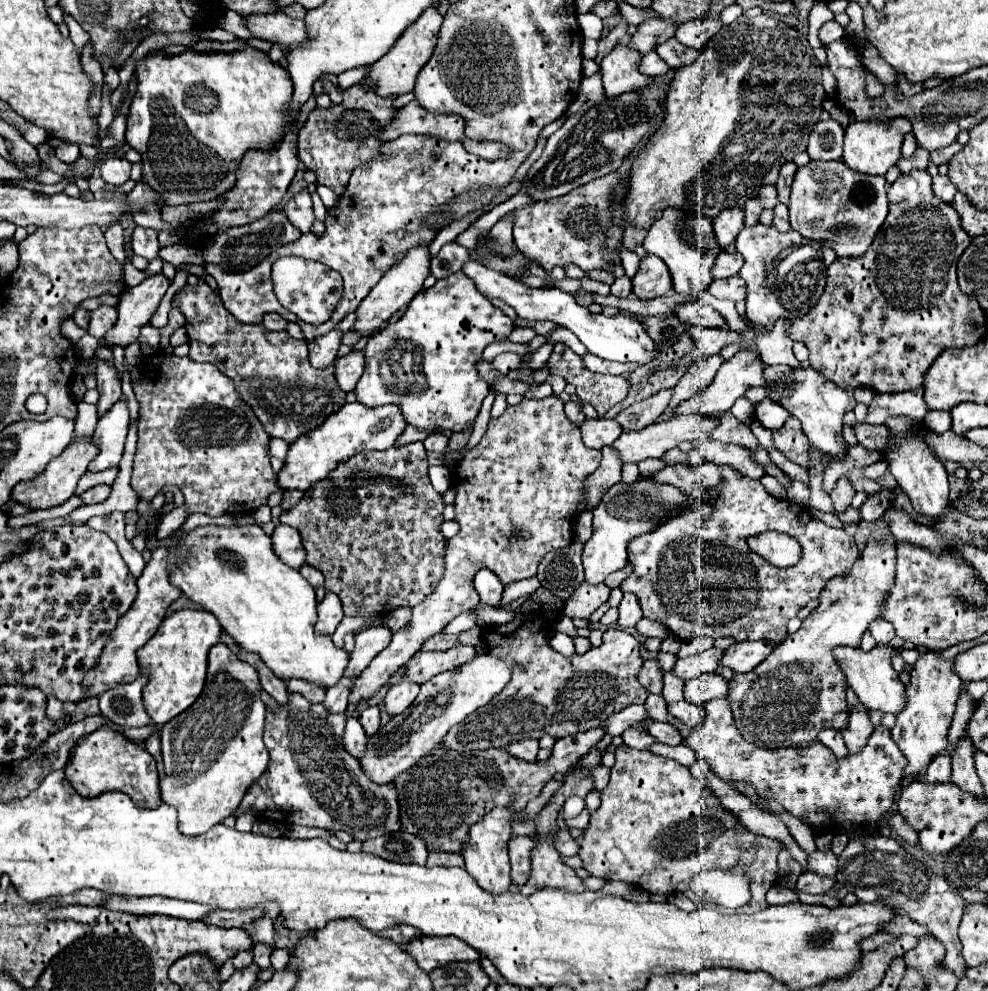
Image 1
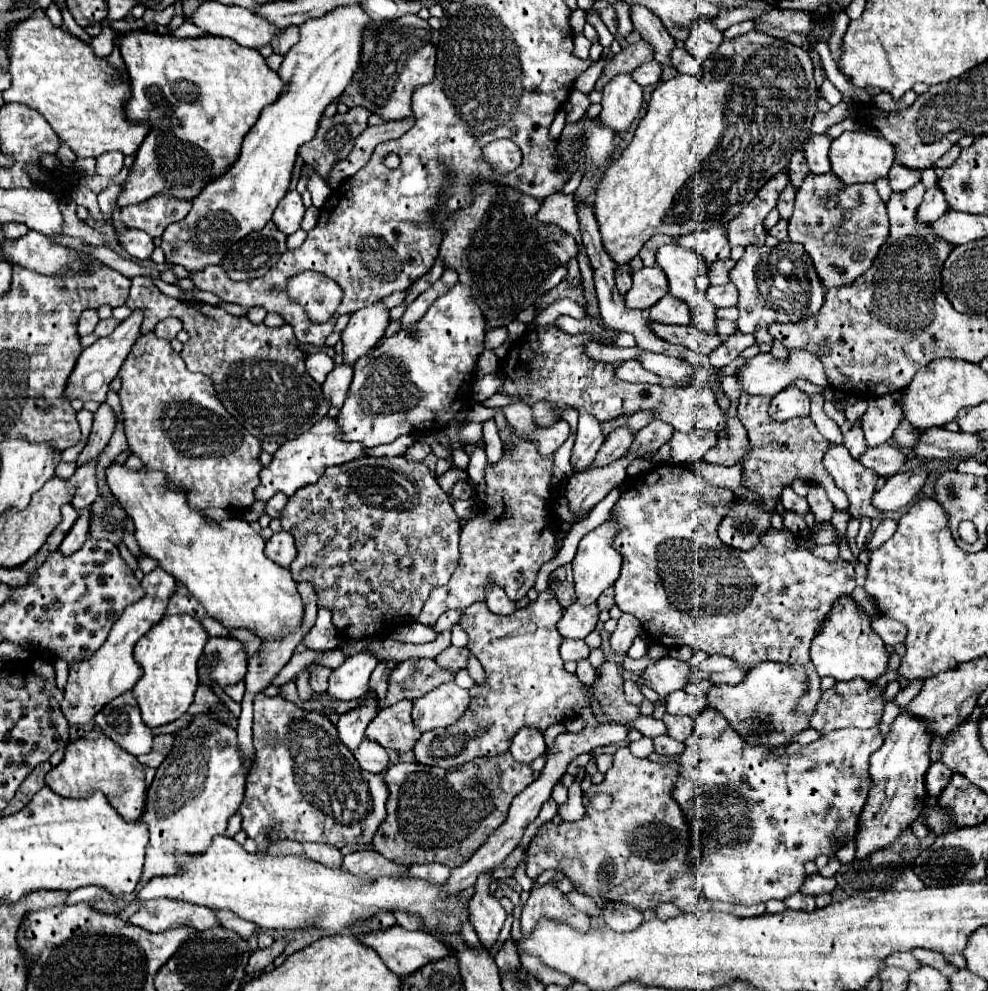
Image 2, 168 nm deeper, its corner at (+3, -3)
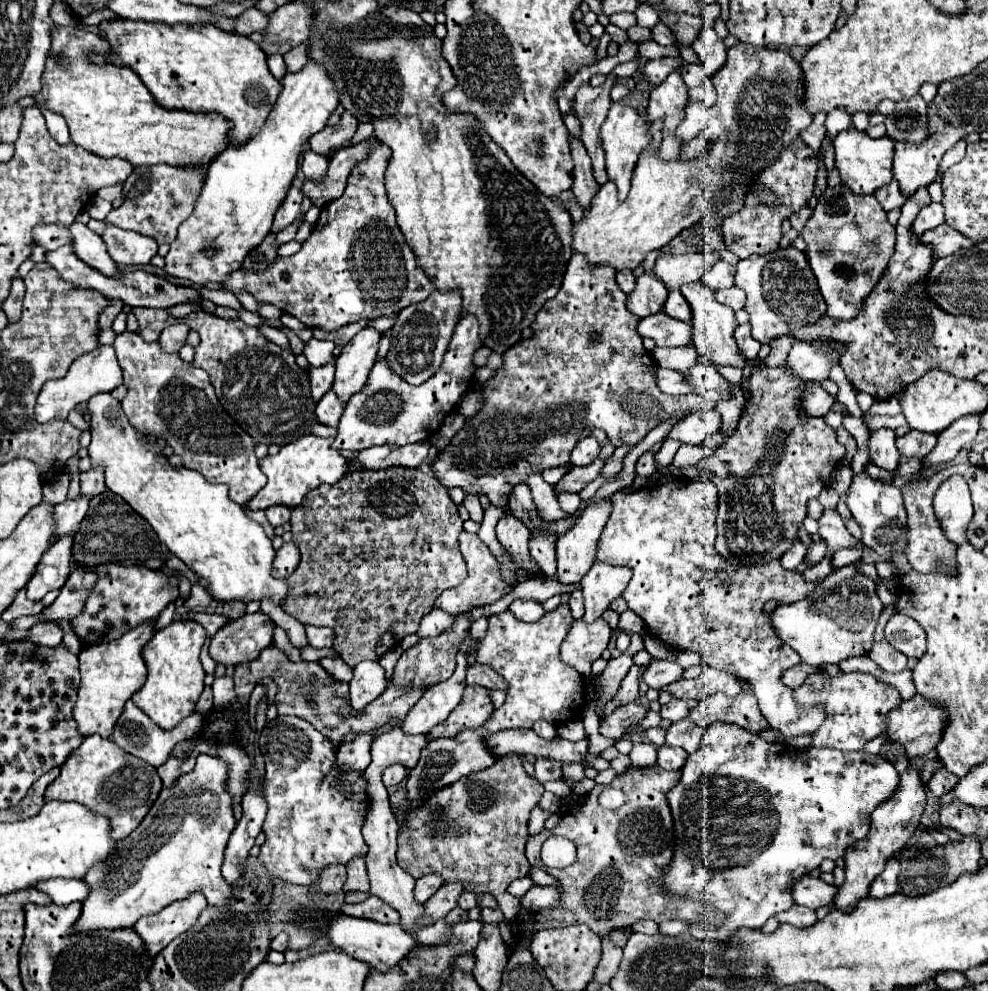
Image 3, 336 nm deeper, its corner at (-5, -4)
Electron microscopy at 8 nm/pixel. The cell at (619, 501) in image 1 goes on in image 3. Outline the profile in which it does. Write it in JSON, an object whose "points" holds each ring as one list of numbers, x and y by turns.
{"points":[[594,564,590,572,582,578,582,592,586,614,584,622,594,622,608,610,608,606,622,596,630,582,632,570,608,564]]}

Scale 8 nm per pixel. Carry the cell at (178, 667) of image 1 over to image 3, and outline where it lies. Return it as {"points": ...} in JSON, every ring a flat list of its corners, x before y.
{"points":[[172,622,156,632,142,648,142,658,148,668,148,680,142,690,132,696,132,702,146,712,160,728,172,730,182,718,190,716,204,690,204,668,200,664,200,650,206,642,206,630,198,622]]}

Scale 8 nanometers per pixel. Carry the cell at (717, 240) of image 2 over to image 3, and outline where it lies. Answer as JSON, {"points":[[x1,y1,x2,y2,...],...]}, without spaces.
{"points":[[690,252,682,256,664,254,662,258,656,260,652,272,658,276,658,280,666,284,668,290,674,290,680,288,682,284,700,280,702,272,706,272,706,268,710,268,718,260,720,254,716,252]]}

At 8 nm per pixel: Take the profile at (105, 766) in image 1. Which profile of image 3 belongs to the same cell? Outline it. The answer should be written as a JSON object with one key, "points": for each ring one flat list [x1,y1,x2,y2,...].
{"points":[[86,736,80,748,76,748,62,764,60,776,46,788,44,800,78,802,92,812,98,812,98,816,106,816,110,820,110,836,114,836,114,840,122,840,138,828,160,790,162,780,154,766,132,754,126,754,108,738,104,740,100,736]]}

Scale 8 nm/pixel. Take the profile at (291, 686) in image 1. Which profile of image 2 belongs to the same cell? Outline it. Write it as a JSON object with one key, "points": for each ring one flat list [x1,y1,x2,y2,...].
{"points":[[318,667,310,673,310,687,316,695,322,695,326,693,326,687,328,687,328,677,330,677,332,669,330,667]]}

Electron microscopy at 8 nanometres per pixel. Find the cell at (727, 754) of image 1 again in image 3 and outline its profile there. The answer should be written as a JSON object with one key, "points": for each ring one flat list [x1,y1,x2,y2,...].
{"points":[[712,724,706,734,704,734,704,742,700,746,700,750,692,756,688,756,684,768,682,768,682,776,678,780,678,784,668,792,668,804,672,810,672,818,674,818,674,862,670,864,670,868,666,868,666,872,662,872,662,882,666,886,666,890,678,894,678,896,690,896,694,900,700,902,708,902,712,904,712,908,716,912,722,912,724,920,718,924,712,924,710,920,702,920,702,922,692,922,688,926,688,932,698,938,698,940,728,940,738,928,762,928,766,924,768,918,772,918,778,912,784,912,786,908,790,908,794,904,792,900,792,886,812,868,818,868,822,860,832,858,832,860,840,860,844,858,846,850,858,842,860,838,866,836,868,828,870,828,870,814,872,810,886,802,890,798,890,792,894,792,894,788,898,788,898,772,896,768,882,756,870,756,866,752,840,752,840,750,832,750,832,748,794,748,790,744,778,744,778,742,764,742,758,734,750,734,744,728,738,728,736,724]]}

